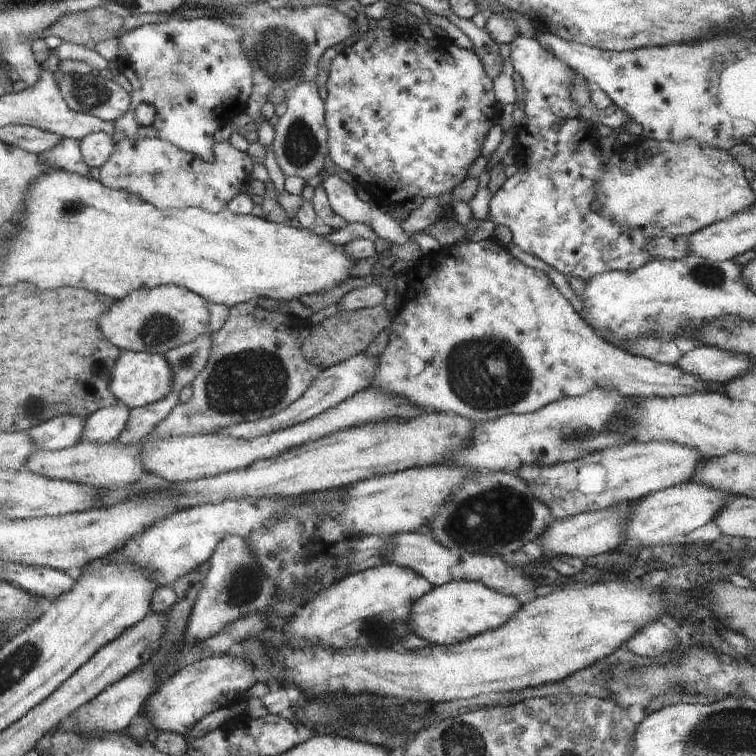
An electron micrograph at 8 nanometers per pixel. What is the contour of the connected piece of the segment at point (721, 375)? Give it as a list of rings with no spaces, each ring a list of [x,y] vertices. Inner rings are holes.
[[[702,345],[682,354],[672,365],[705,383],[726,384],[752,369],[754,364],[754,360],[744,353],[724,352],[716,347]]]

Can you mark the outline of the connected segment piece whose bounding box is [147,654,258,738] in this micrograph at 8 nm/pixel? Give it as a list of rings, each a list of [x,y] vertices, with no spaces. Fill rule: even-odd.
[[[229,654],[219,656],[208,656],[190,665],[182,666],[176,670],[169,679],[162,683],[148,698],[147,717],[151,720],[157,732],[168,731],[178,733],[187,738],[194,725],[206,714],[214,712],[219,708],[228,708],[234,705],[240,698],[243,699],[244,692],[250,689],[256,682],[256,670],[248,658],[240,660]]]

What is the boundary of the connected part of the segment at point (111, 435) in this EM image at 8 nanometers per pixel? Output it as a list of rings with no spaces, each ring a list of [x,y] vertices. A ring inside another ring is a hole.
[[[120,402],[98,409],[84,420],[85,430],[81,434],[81,440],[97,445],[108,445],[116,441],[129,422],[129,412],[130,409]]]

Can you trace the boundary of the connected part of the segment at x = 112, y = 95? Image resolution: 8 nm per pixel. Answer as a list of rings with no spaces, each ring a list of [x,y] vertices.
[[[66,74],[58,88],[66,104],[75,111],[115,122],[132,109],[131,94],[116,81],[100,76]]]

